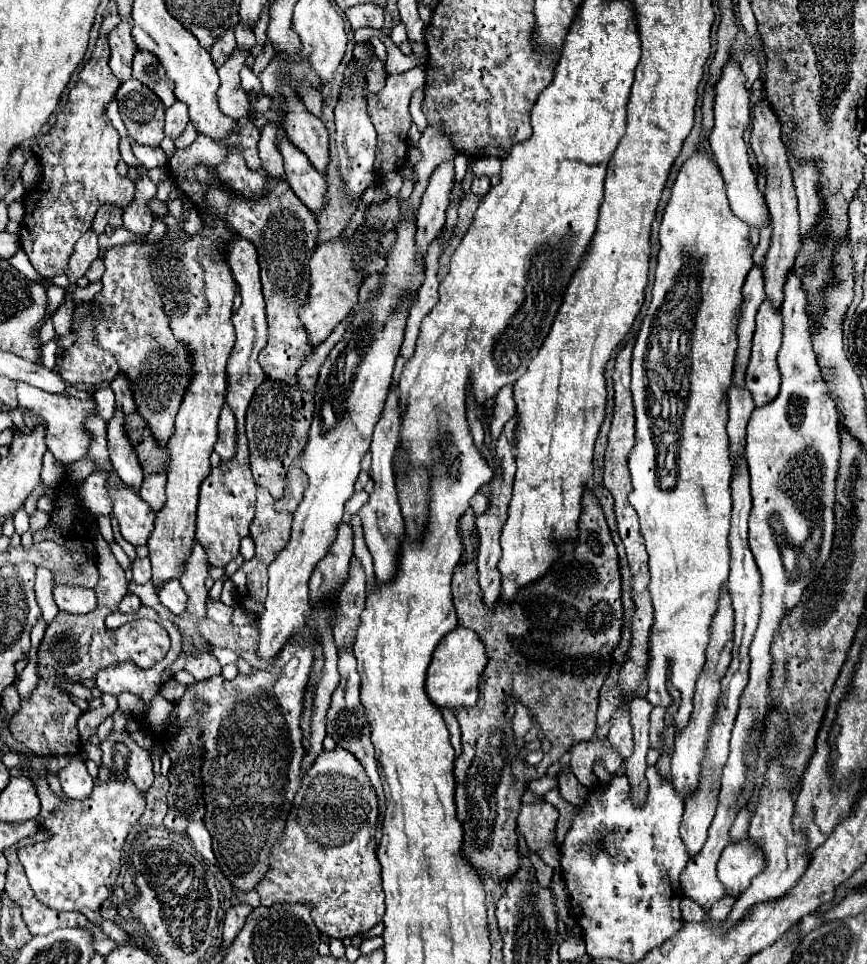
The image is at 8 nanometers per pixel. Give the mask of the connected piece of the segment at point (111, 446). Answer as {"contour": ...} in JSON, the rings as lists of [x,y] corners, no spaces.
{"contour":[[[116,407],[114,417],[106,423],[106,433],[108,433],[108,453],[110,453],[110,463],[118,477],[132,489],[140,489],[144,481],[142,465],[138,463],[138,457],[134,455],[134,447],[130,447],[130,439],[126,439],[126,429],[122,427],[124,423],[124,413],[120,407]]]}

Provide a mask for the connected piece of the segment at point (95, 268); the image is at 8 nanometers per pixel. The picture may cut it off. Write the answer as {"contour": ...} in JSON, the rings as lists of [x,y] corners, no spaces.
{"contour":[[[98,257],[90,266],[90,269],[85,273],[86,278],[90,281],[98,281],[98,279],[102,278],[102,275],[105,271],[105,266],[103,259]]]}

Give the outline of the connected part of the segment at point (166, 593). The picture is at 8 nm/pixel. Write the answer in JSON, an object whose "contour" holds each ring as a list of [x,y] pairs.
{"contour":[[[176,579],[166,583],[166,585],[162,585],[162,587],[158,587],[156,593],[158,593],[162,605],[166,605],[174,615],[184,613],[188,599],[186,599],[186,593],[184,593],[184,589],[180,587],[180,583]]]}

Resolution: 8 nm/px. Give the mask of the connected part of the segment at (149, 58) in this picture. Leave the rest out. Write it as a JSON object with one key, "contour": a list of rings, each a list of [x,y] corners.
{"contour":[[[138,51],[134,55],[134,71],[132,77],[138,79],[140,83],[144,83],[146,87],[150,87],[160,101],[164,103],[164,107],[172,107],[172,103],[176,101],[174,95],[174,83],[170,83],[170,79],[164,73],[162,63],[158,61],[156,55],[152,55],[150,51]]]}

